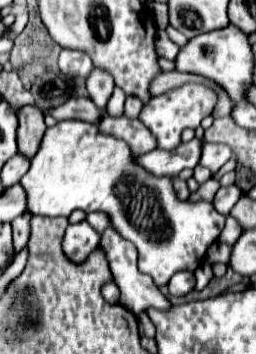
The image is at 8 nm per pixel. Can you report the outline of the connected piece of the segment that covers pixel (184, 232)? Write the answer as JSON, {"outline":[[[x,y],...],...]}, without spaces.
{"outline":[[[60,120],[54,126],[46,128],[40,148],[32,160],[32,166],[22,176],[20,184],[26,192],[26,210],[30,214],[68,218],[74,210],[104,212],[110,218],[112,228],[138,248],[138,254],[140,254],[138,270],[142,274],[152,276],[158,288],[168,284],[174,272],[180,272],[180,270],[194,272],[206,260],[206,252],[218,240],[226,218],[218,214],[210,202],[178,200],[172,188],[170,176],[150,174],[136,162],[136,156],[132,154],[130,146],[124,140],[104,134],[98,130],[96,124],[82,122],[82,120]]]}

